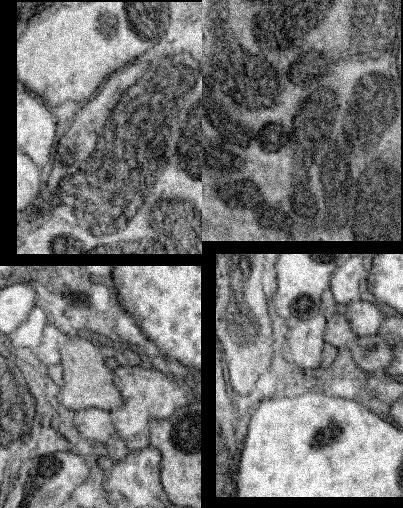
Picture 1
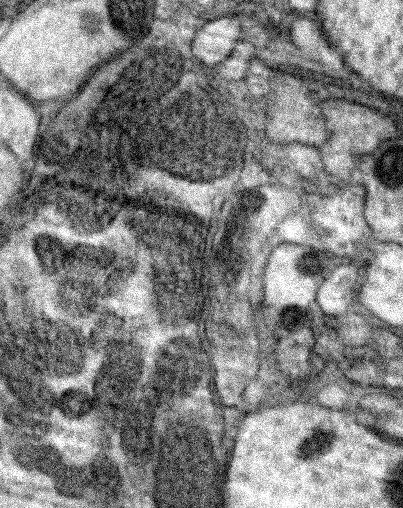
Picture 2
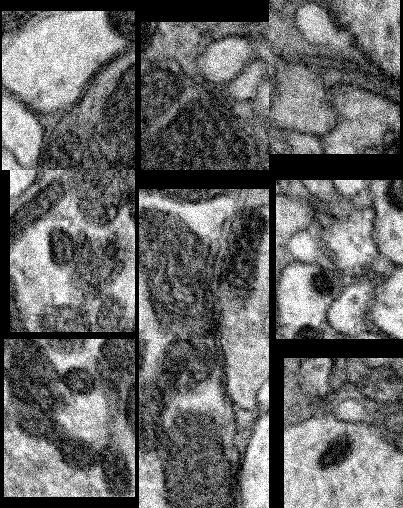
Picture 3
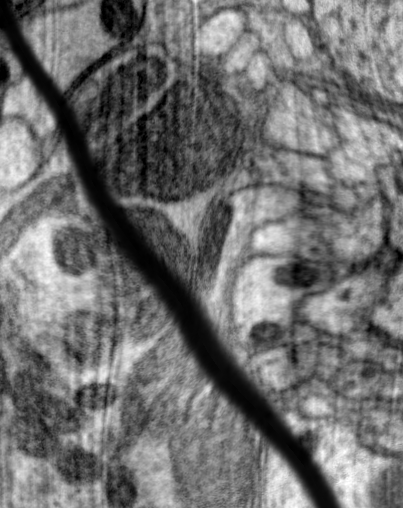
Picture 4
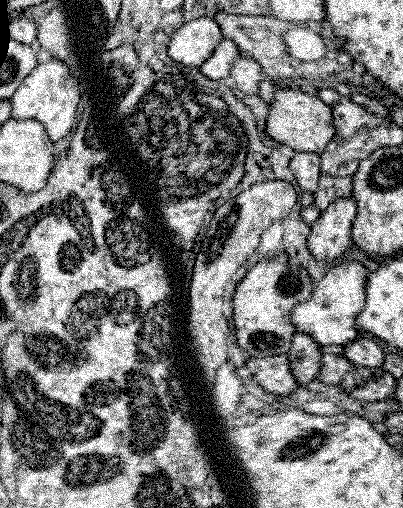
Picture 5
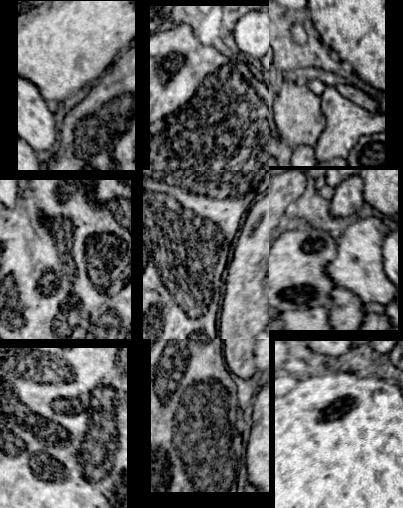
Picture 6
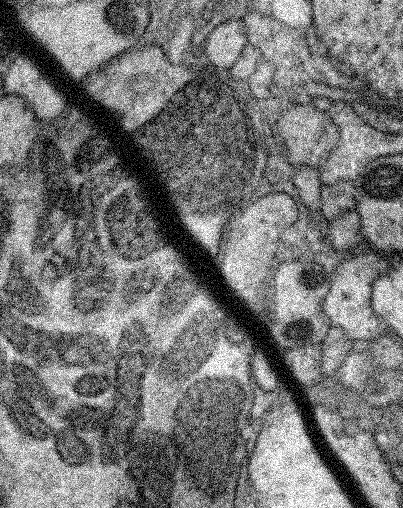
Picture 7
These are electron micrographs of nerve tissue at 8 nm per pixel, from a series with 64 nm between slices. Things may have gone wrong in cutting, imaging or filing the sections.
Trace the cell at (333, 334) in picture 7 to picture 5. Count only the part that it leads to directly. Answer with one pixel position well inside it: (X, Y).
(305, 351)

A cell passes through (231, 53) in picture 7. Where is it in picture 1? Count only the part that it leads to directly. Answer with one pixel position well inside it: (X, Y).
(10, 307)

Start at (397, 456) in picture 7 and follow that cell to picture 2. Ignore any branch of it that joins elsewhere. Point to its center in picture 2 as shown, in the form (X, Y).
(381, 406)

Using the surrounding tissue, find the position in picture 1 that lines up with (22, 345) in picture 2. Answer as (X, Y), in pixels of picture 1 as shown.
(221, 78)

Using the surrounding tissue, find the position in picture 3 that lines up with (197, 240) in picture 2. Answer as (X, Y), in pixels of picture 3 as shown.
(197, 262)

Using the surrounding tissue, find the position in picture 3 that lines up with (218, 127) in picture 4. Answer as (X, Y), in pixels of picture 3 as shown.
(238, 146)

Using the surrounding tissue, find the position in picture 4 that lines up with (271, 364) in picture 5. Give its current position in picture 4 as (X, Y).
(276, 356)

